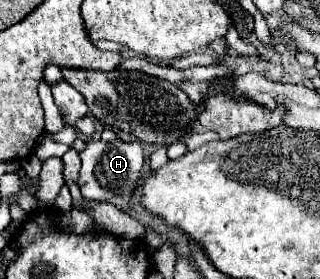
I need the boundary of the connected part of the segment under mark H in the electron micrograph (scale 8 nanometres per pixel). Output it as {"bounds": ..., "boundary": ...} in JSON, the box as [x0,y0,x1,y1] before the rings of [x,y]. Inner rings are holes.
{"bounds":[79,141,143,213],"boundary":[[[89,141],[87,147],[81,151],[81,171],[79,171],[79,187],[85,199],[93,201],[107,201],[113,203],[117,209],[129,213],[131,211],[131,195],[137,189],[137,181],[143,169],[143,149],[139,143],[125,143],[125,141]]]}

